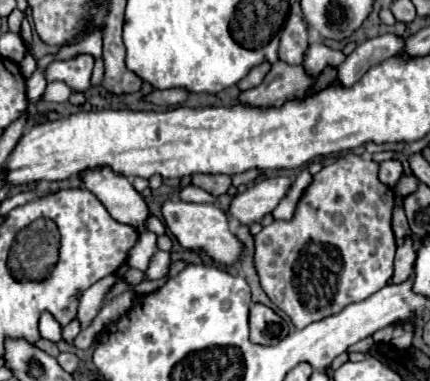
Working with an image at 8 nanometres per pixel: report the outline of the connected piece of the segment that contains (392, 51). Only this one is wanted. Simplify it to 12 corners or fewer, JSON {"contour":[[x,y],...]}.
{"contour":[[381,35],[357,45],[337,67],[353,87],[371,67],[399,55],[403,39]]}

